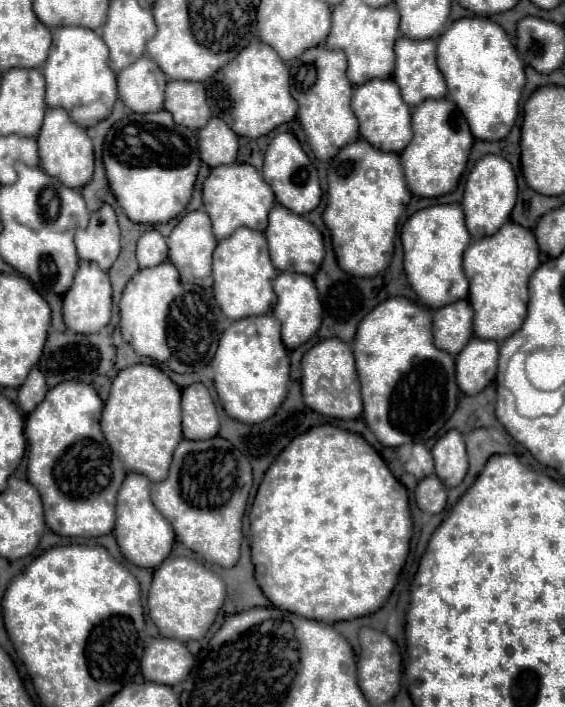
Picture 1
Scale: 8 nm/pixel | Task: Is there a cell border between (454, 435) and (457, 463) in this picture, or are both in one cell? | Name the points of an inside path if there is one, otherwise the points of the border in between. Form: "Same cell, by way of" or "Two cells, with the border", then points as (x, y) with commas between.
Same cell, by way of (453, 450)

